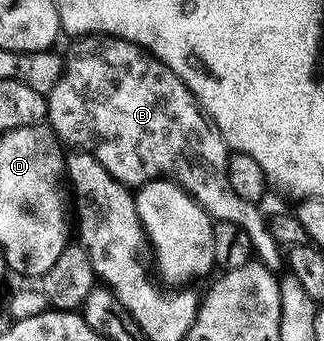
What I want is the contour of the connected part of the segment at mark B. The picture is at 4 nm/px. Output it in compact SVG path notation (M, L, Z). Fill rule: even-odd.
M90 36L75 41L72 53L67 53L63 75L46 93L48 101L47 123L52 132L65 145L90 153L116 180L129 186L147 184L150 180L167 178L175 180L206 209L213 221L234 222L250 234L255 259L265 267L276 270L282 264L282 248L268 229L268 220L257 205L238 198L226 178L226 166L230 149L220 133L204 115L204 109L196 101L196 95L188 89L170 69L157 60L151 52L145 52L128 40L110 36Z

